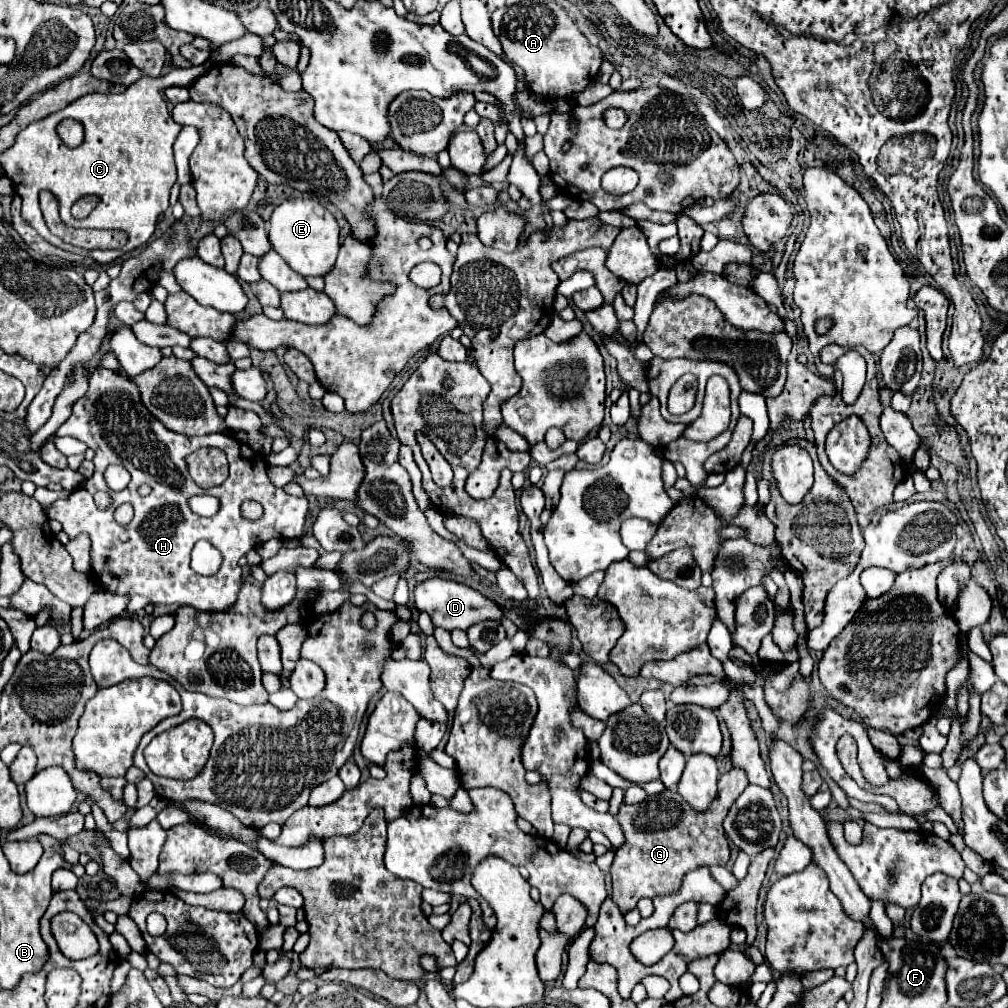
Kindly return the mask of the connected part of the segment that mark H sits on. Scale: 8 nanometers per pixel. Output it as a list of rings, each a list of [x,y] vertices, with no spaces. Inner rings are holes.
[[[99,367],[89,383],[91,389],[91,397],[81,397],[75,405],[73,405],[73,413],[71,417],[59,427],[57,435],[69,435],[75,439],[81,439],[83,443],[87,443],[87,447],[91,447],[95,451],[93,463],[95,463],[95,471],[93,475],[85,481],[85,487],[75,489],[69,497],[59,499],[51,505],[51,509],[47,511],[49,519],[57,519],[63,525],[63,531],[69,535],[69,539],[75,539],[75,535],[79,535],[81,531],[87,531],[91,537],[91,573],[93,579],[97,581],[97,585],[113,595],[143,595],[149,601],[153,601],[153,605],[191,605],[199,611],[211,611],[211,609],[225,609],[229,605],[235,603],[237,599],[237,591],[241,587],[241,567],[237,565],[239,557],[247,555],[251,549],[257,549],[259,545],[263,545],[265,541],[277,537],[279,541],[287,541],[287,539],[299,539],[303,535],[303,527],[305,527],[305,519],[307,519],[307,511],[309,511],[309,503],[305,497],[293,497],[287,495],[285,491],[277,489],[267,475],[267,461],[255,453],[247,443],[245,443],[245,451],[241,449],[241,443],[229,435],[223,433],[213,433],[213,435],[205,435],[205,437],[197,437],[197,439],[189,439],[185,435],[177,435],[173,431],[169,431],[167,427],[163,427],[161,423],[157,423],[157,419],[153,419],[153,415],[149,415],[149,411],[145,411],[139,391],[137,387],[133,387],[133,383],[123,377],[117,375],[109,369]],[[199,447],[217,447],[227,455],[229,461],[229,477],[225,479],[223,485],[219,487],[211,487],[211,489],[201,489],[193,483],[189,471],[187,471],[187,463],[185,457],[191,455],[193,451],[197,451]],[[111,463],[121,463],[125,465],[125,469],[131,473],[131,483],[127,489],[113,493],[103,479],[103,471],[107,469],[107,465]],[[173,471],[179,475],[177,477],[177,485],[173,481]],[[139,485],[149,485],[151,493],[147,497],[141,497],[137,493]],[[97,491],[109,491],[113,503],[107,509],[99,509],[93,501],[93,495]],[[201,493],[209,493],[221,499],[221,509],[215,517],[199,517],[189,509],[189,497],[193,495],[201,495]],[[253,499],[263,507],[263,515],[261,519],[249,521],[243,519],[241,515],[241,503]],[[121,503],[131,503],[135,509],[135,515],[131,519],[131,523],[127,525],[119,525],[113,519],[113,511],[121,505]],[[197,539],[207,539],[211,541],[221,553],[223,553],[223,565],[219,569],[217,575],[213,577],[201,577],[197,575],[189,561],[191,561],[191,549],[197,543]]]

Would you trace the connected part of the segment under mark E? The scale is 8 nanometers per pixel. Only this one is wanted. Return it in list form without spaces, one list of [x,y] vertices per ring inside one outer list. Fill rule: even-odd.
[[[287,199],[275,207],[269,221],[269,241],[285,263],[303,277],[325,277],[337,259],[339,251],[339,225],[331,211],[313,199]]]

